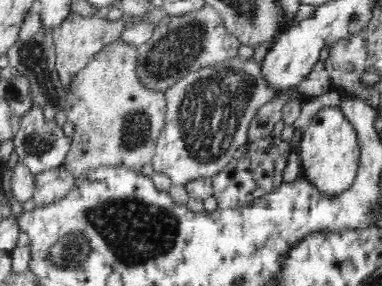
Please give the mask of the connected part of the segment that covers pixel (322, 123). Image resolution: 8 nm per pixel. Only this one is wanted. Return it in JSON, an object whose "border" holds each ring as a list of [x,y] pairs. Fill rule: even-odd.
{"border":[[[324,108],[305,128],[297,149],[301,164],[301,178],[310,183],[326,198],[334,198],[350,190],[358,177],[361,149],[352,124],[342,115],[340,108]]]}

